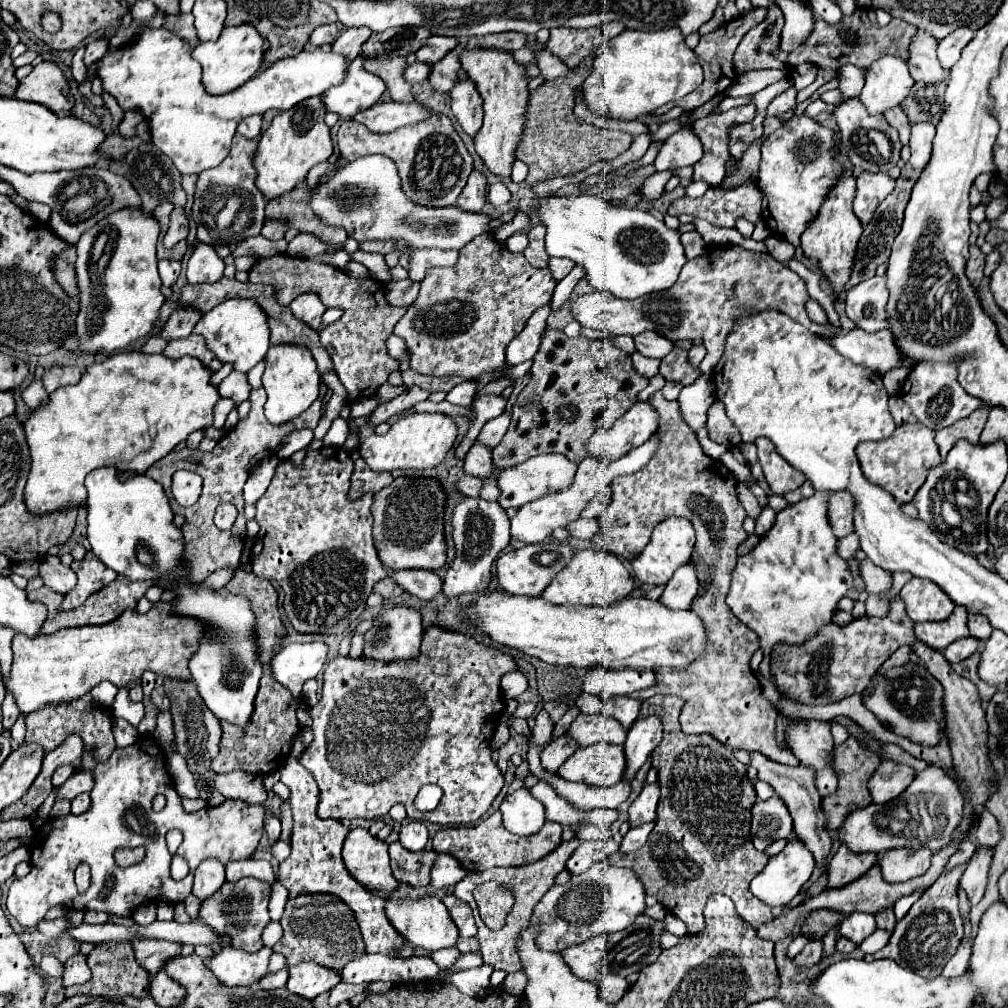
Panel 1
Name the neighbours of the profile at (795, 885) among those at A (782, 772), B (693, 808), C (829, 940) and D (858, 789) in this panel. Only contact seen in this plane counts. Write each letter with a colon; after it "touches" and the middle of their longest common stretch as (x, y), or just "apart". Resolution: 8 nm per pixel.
A: touches (806, 847)
B: touches (752, 892)
C: apart
D: apart

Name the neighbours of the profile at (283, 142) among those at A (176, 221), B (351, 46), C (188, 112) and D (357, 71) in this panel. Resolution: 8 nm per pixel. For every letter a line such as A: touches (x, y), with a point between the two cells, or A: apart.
A: apart
B: apart
C: touches (300, 102)
D: touches (323, 104)

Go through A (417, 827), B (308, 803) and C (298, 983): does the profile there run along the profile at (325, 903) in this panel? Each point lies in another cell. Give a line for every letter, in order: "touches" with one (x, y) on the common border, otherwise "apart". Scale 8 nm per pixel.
A: apart
B: touches (345, 904)
C: touches (315, 962)

